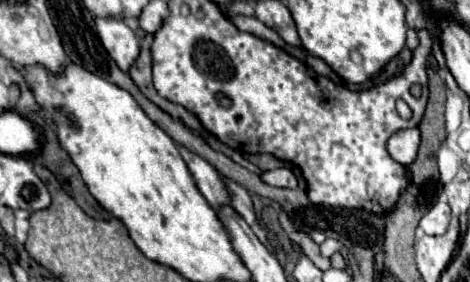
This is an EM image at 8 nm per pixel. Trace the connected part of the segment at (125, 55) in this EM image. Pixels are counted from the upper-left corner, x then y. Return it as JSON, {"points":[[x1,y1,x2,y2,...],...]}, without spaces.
{"points":[[96,17,96,31,108,55,122,71,128,71,138,57,138,39,134,31,116,17]]}

